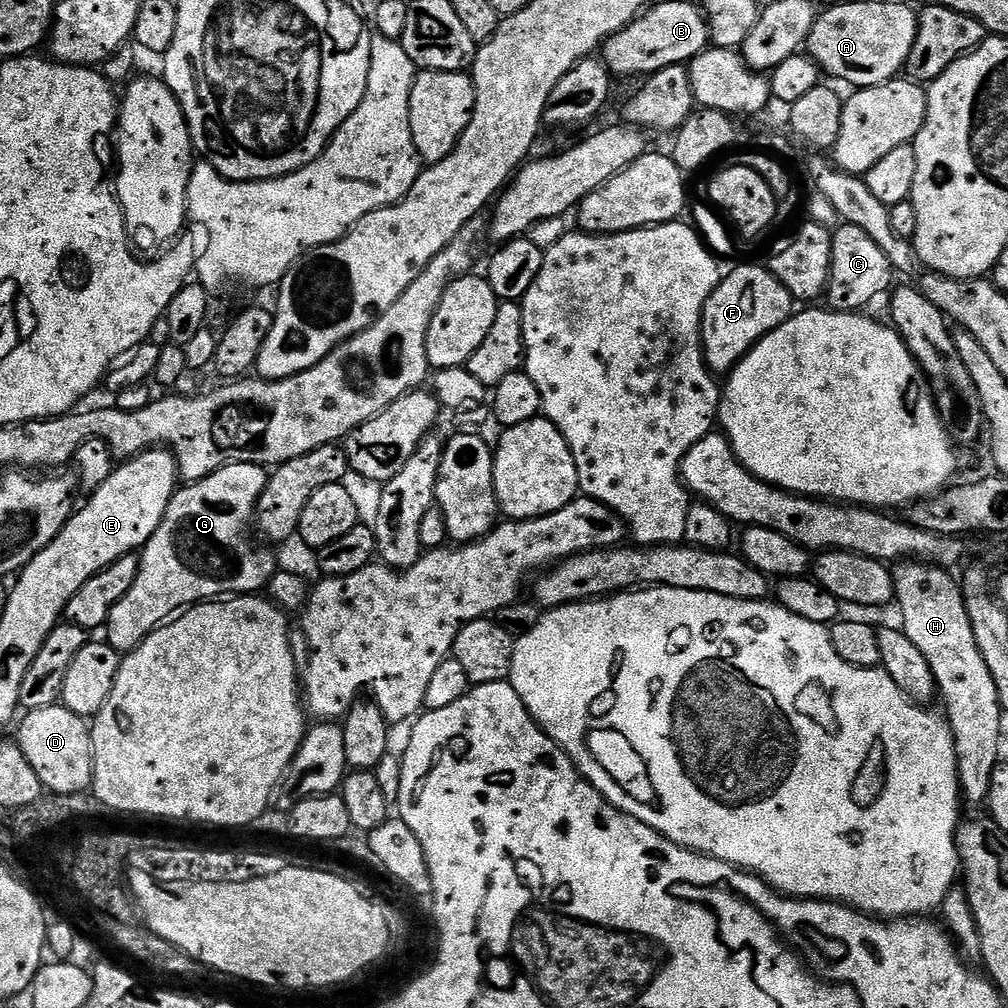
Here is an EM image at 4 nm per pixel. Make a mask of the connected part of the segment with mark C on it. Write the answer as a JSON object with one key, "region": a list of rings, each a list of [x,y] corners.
{"region":[[[841,223],[832,232],[832,272],[828,275],[826,304],[833,312],[859,312],[867,309],[866,306],[871,300],[878,299],[884,291],[887,293],[893,287],[892,279],[894,273],[890,266],[890,258],[886,258],[886,254],[882,254],[882,250],[878,250],[873,240],[864,231],[858,230],[858,226]]]}

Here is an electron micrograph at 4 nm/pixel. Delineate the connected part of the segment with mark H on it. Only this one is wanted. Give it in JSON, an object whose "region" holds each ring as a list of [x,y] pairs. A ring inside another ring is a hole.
{"region":[[[900,562],[894,568],[896,586],[895,603],[900,603],[900,620],[902,631],[922,650],[926,662],[930,662],[930,670],[936,679],[938,696],[944,699],[948,707],[946,719],[952,730],[956,747],[956,773],[960,779],[960,792],[972,804],[983,805],[988,798],[990,778],[996,765],[1001,763],[1000,756],[1000,699],[998,686],[994,686],[994,677],[982,659],[982,650],[978,650],[978,642],[974,642],[974,630],[970,630],[970,614],[966,614],[966,602],[961,585],[947,568],[938,568],[934,564],[919,562]]]}

